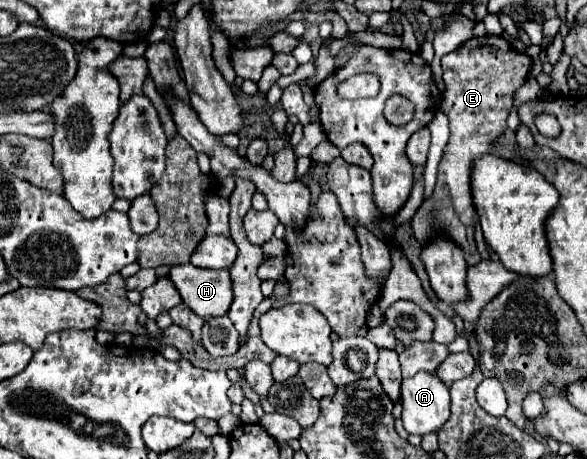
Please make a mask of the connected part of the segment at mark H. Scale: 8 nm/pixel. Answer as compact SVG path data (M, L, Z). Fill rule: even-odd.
M176 265L168 277L176 285L186 307L198 317L222 317L232 303L232 281L226 269L200 269L194 265Z

